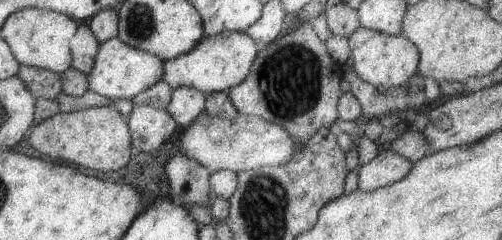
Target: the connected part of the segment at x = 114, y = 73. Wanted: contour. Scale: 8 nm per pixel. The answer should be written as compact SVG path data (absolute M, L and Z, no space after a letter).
M117 37L99 44L92 70L86 75L88 90L108 100L132 99L162 77L162 64L156 56L126 46Z

